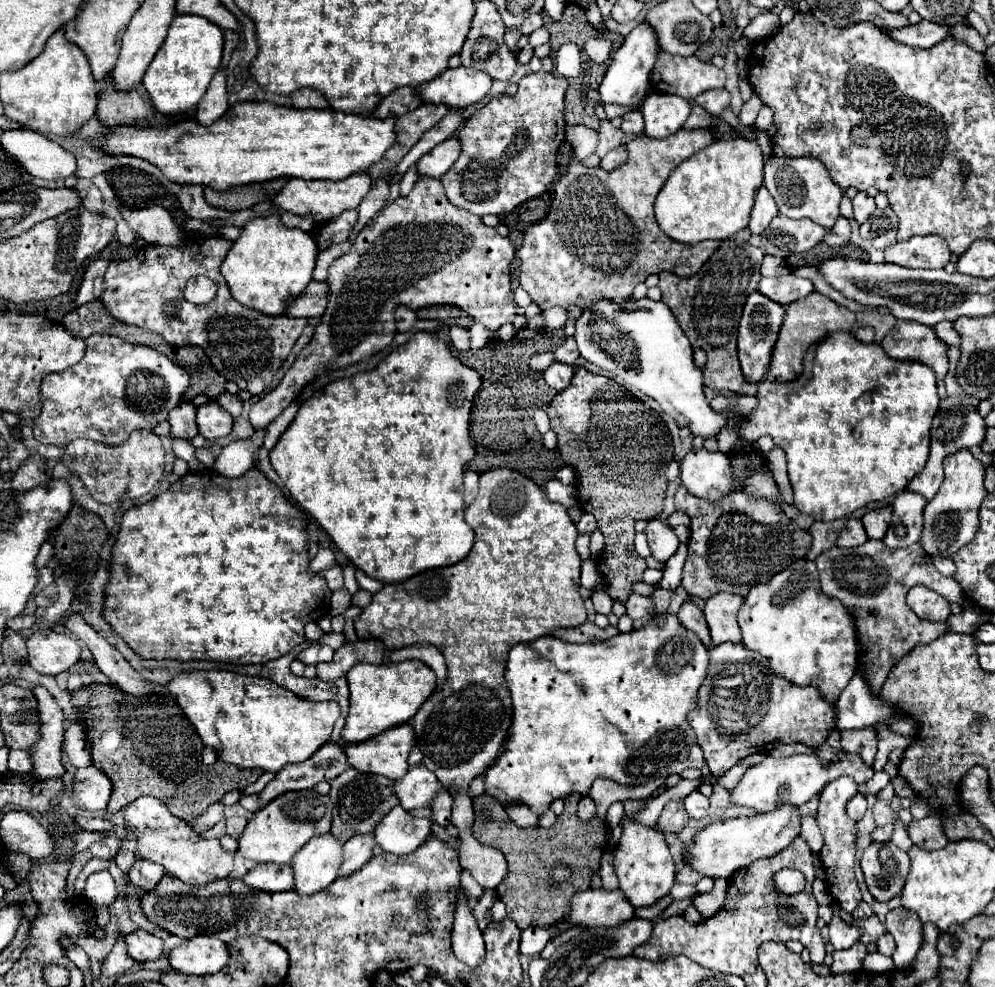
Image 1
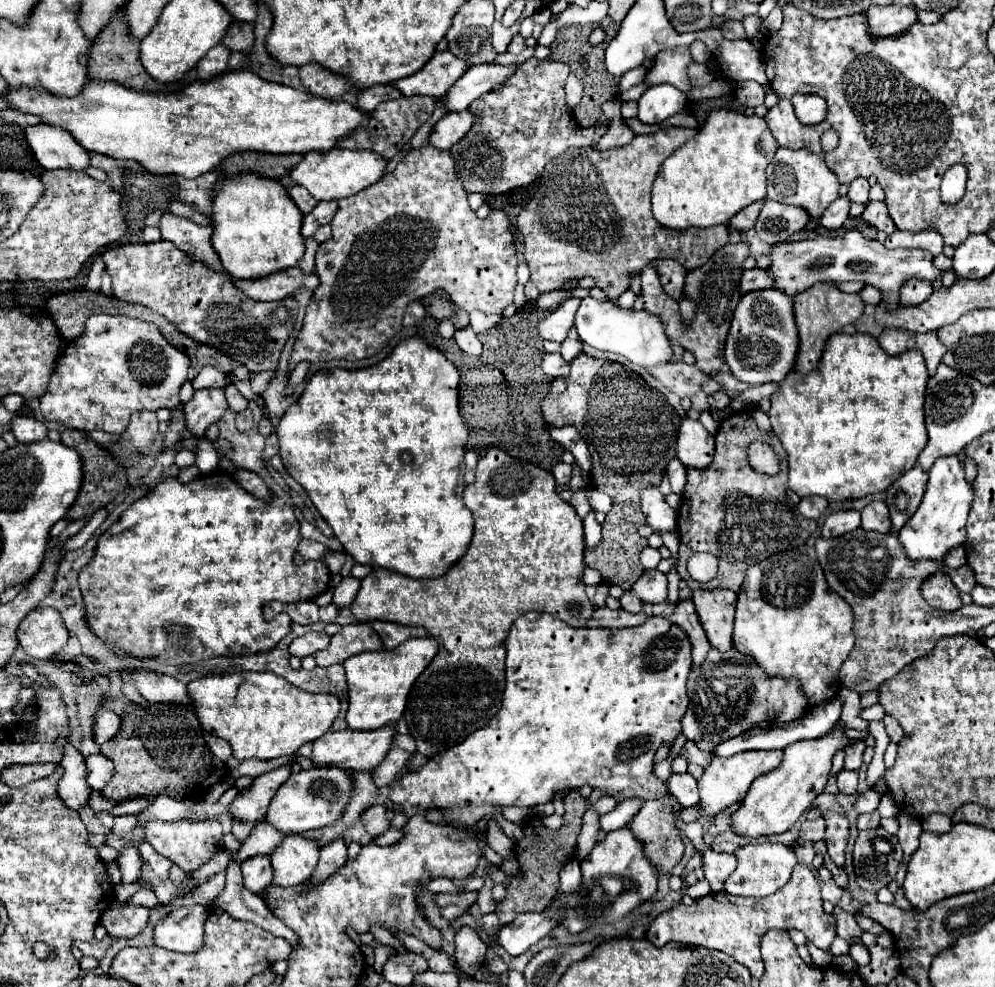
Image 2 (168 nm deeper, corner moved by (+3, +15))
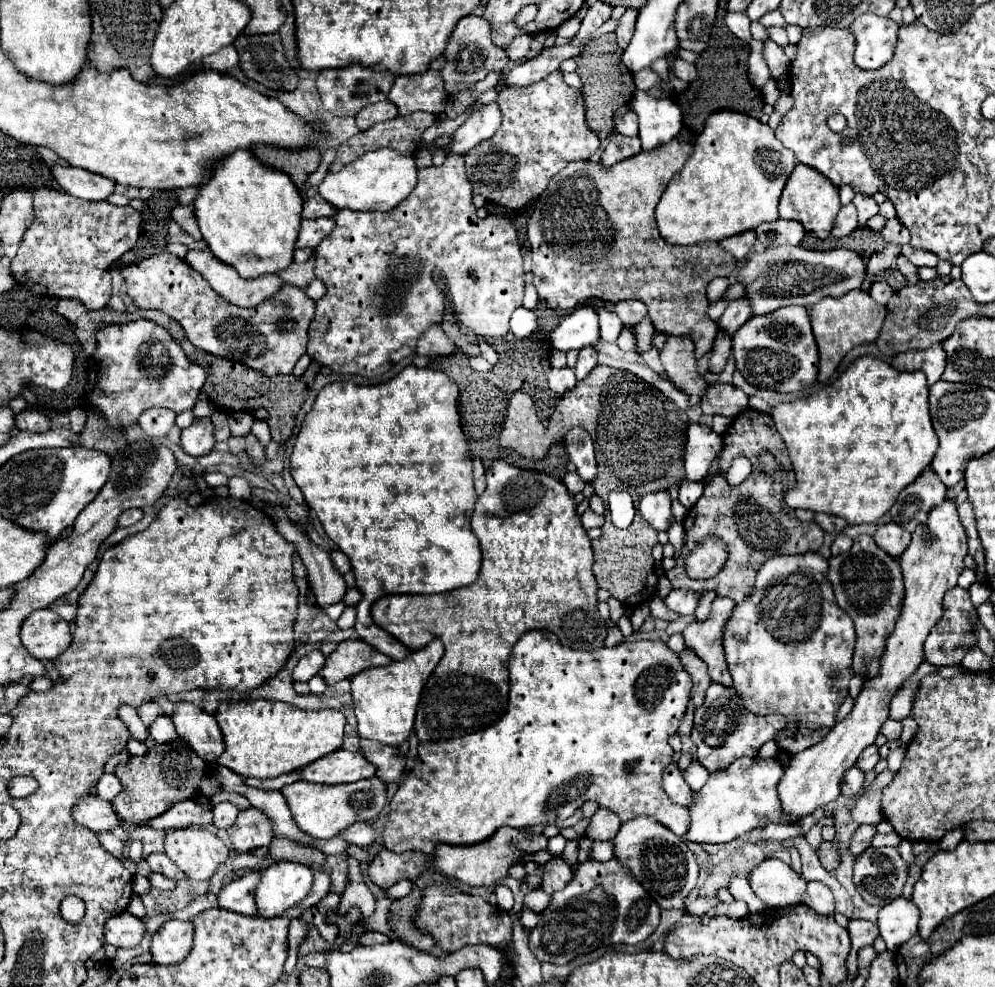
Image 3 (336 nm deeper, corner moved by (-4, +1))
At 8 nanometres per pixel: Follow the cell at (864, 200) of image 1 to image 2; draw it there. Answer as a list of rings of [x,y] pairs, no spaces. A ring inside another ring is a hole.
[[[854,179],[850,183],[850,191],[848,191],[848,199],[856,201],[856,203],[868,203],[868,179]]]

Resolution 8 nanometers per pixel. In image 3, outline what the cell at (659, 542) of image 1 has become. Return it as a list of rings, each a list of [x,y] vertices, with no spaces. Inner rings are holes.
[[[657,491],[649,493],[641,499],[639,509],[637,509],[643,519],[653,525],[657,531],[667,531],[669,525],[673,523],[673,513],[671,513],[671,499],[669,491]]]

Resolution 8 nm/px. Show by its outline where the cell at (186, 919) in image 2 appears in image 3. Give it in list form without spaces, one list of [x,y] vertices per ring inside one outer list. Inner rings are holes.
[[[167,921],[151,937],[153,963],[173,965],[187,957],[193,945],[193,923],[191,921]]]

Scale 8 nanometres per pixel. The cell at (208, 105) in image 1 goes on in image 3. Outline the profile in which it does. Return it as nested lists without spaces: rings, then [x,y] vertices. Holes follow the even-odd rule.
[[[233,45],[223,47],[223,51],[217,51],[215,55],[209,55],[207,59],[203,59],[203,67],[213,69],[217,73],[225,73],[229,67],[235,67],[237,63],[239,63],[239,57]]]

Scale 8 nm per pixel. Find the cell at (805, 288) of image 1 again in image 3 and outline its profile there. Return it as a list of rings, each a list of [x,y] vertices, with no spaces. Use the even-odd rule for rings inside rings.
[[[741,297],[727,305],[725,313],[717,321],[717,327],[721,331],[727,331],[727,335],[733,335],[749,317],[751,317],[751,303],[745,297]]]

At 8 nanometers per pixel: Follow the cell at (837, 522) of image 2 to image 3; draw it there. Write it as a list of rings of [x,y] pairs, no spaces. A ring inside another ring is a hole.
[[[837,535],[837,539],[835,539],[833,545],[831,545],[831,553],[833,553],[833,555],[847,553],[847,551],[851,549],[851,545],[853,545],[853,539],[851,539],[851,537],[847,537],[847,535]]]

